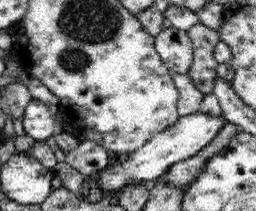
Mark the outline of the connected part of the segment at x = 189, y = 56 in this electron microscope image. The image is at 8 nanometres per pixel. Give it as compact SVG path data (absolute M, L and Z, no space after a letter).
M171 26L162 29L154 38L154 46L171 73L188 75L194 56L188 32Z

